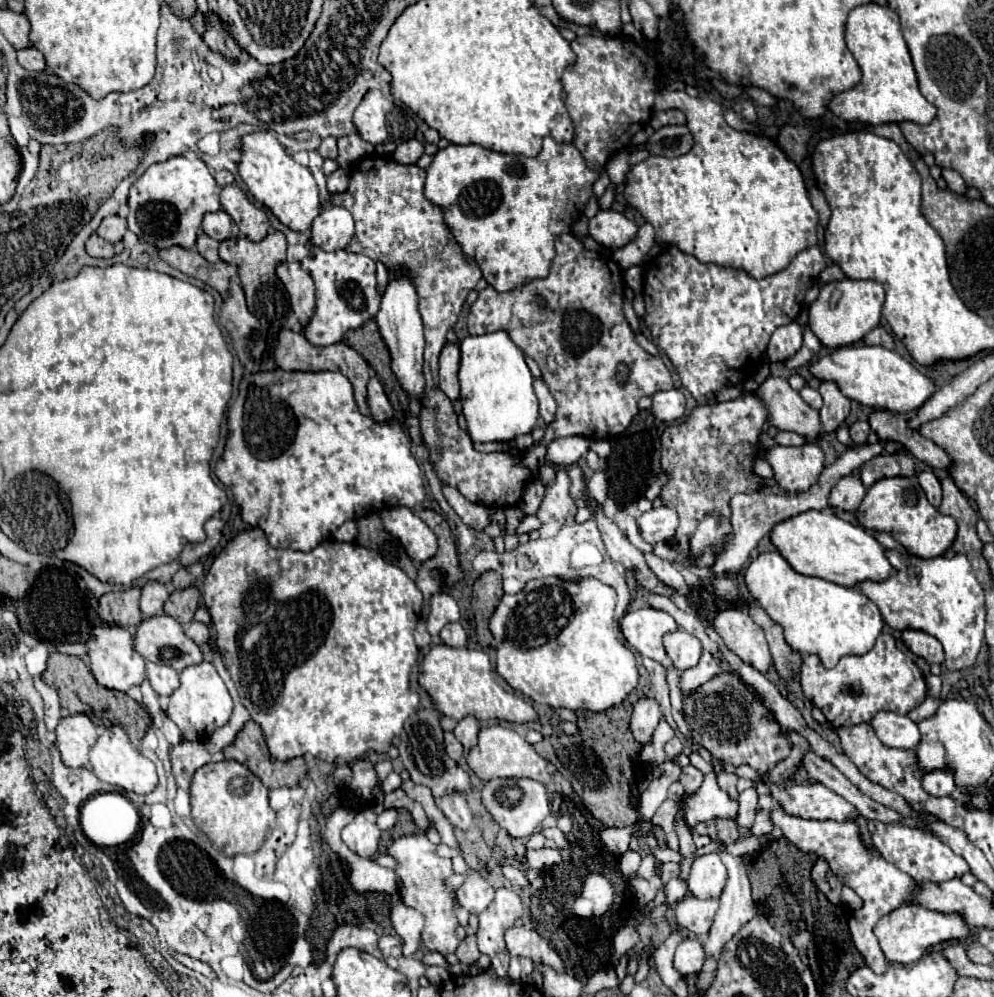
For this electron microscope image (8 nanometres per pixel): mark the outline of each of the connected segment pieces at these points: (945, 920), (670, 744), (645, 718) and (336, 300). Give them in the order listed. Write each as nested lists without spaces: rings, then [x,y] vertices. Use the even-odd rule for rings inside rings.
[[[908,904],[908,906],[900,906],[900,908],[892,910],[892,914],[886,914],[884,918],[880,918],[880,922],[874,928],[874,934],[876,934],[880,948],[882,948],[888,962],[912,964],[912,962],[920,960],[922,952],[926,948],[930,948],[932,944],[966,938],[970,934],[970,928],[966,926],[966,922],[962,920],[960,914],[942,916],[940,912],[926,910],[920,904],[912,904],[912,906]]]
[[[674,736],[674,738],[670,738],[668,742],[666,742],[666,756],[668,758],[676,758],[678,754],[682,754],[682,748],[684,748],[684,744],[682,744],[682,740],[678,738],[678,736]]]
[[[640,698],[634,706],[632,712],[632,722],[630,722],[630,730],[636,738],[636,742],[640,742],[642,746],[652,742],[652,734],[660,722],[660,706],[652,700],[652,698]]]
[[[312,246],[310,254],[302,260],[302,266],[310,270],[316,284],[314,316],[302,328],[302,336],[312,346],[336,344],[348,330],[354,330],[376,316],[380,308],[380,296],[376,292],[376,264],[368,256],[344,250],[324,252],[322,248]]]

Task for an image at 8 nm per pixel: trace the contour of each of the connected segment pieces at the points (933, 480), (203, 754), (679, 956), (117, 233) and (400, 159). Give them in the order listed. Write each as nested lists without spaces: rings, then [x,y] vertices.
[[[920,472],[918,474],[918,482],[928,498],[928,502],[932,502],[932,506],[940,506],[940,500],[942,500],[942,486],[940,486],[940,480],[932,474],[932,472]]]
[[[180,742],[178,746],[174,746],[170,758],[176,786],[182,790],[190,786],[190,780],[198,768],[212,762],[212,756],[206,752],[202,742]]]
[[[692,936],[684,938],[676,948],[674,968],[682,976],[688,976],[688,974],[698,972],[702,966],[704,966],[704,948],[702,948],[702,944]]]
[[[108,216],[108,218],[104,218],[102,222],[100,222],[100,226],[98,226],[98,236],[100,238],[104,238],[104,240],[108,240],[110,244],[116,244],[116,242],[120,242],[122,240],[122,236],[126,234],[126,220],[124,218],[120,218],[120,216]]]
[[[408,140],[408,142],[402,142],[396,148],[396,152],[394,152],[392,158],[398,164],[416,164],[422,154],[424,154],[424,146],[418,140]]]

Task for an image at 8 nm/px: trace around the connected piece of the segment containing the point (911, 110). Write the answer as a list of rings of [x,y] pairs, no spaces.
[[[874,2],[856,6],[846,22],[844,40],[852,56],[856,58],[862,80],[840,94],[834,94],[828,110],[842,120],[858,120],[866,124],[884,124],[884,122],[916,122],[930,124],[936,116],[936,108],[920,94],[916,72],[910,60],[908,46],[902,38],[900,20],[894,10],[888,6],[878,6]]]

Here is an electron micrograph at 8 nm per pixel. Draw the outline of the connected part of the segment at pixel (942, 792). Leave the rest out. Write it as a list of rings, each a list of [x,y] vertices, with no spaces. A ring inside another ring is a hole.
[[[934,770],[934,772],[924,774],[922,786],[924,786],[924,790],[928,790],[928,794],[932,794],[936,798],[950,796],[950,792],[956,788],[950,770]]]

